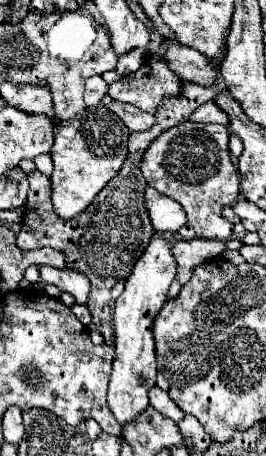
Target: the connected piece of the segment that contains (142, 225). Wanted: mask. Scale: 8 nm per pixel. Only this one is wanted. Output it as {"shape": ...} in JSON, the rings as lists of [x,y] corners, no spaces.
{"shape":[[[218,76],[216,88],[204,88],[194,82],[182,82],[182,94],[178,98],[166,98],[162,106],[158,108],[156,122],[150,130],[144,132],[132,132],[128,138],[128,158],[122,164],[122,170],[110,180],[104,190],[94,198],[94,202],[84,210],[78,218],[62,220],[54,214],[51,200],[51,182],[38,170],[28,174],[30,190],[28,200],[24,204],[24,220],[22,230],[18,232],[18,246],[22,250],[34,250],[50,246],[54,250],[60,250],[66,258],[66,266],[70,270],[78,270],[86,274],[92,282],[92,292],[88,296],[88,310],[92,314],[92,322],[102,332],[106,344],[114,344],[112,334],[112,314],[110,314],[110,290],[118,280],[126,280],[130,276],[130,270],[134,268],[134,262],[142,256],[146,250],[150,238],[152,238],[152,224],[148,218],[148,212],[144,208],[144,188],[146,180],[140,172],[140,160],[148,144],[160,136],[164,130],[176,126],[182,120],[188,120],[188,116],[204,102],[214,100],[218,92],[222,92],[226,86],[222,82],[222,76]]]}

